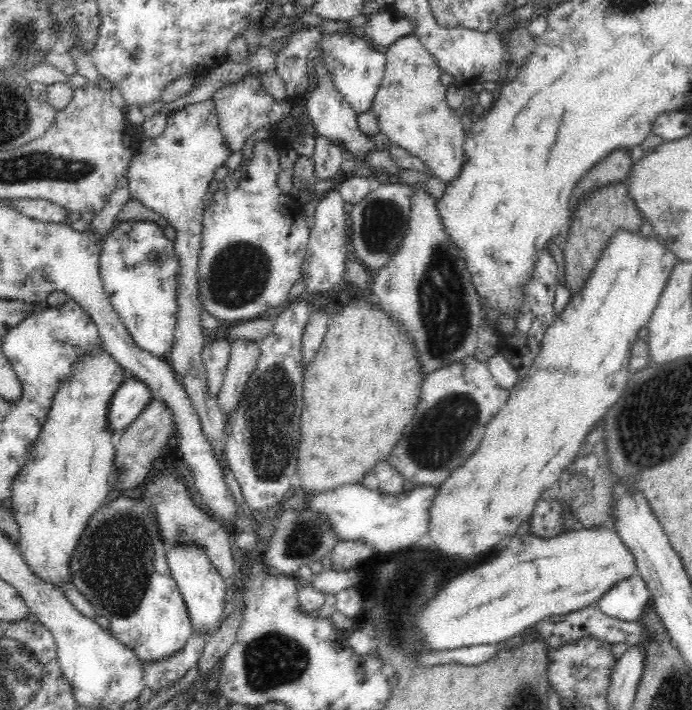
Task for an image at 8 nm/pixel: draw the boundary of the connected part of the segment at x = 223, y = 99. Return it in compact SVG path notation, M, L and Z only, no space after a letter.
M244 75L244 78L220 88L213 94L211 100L216 105L216 112L219 119L219 128L226 139L226 145L236 152L244 148L246 140L256 131L265 126L280 124L286 117L290 117L293 102L291 99L276 102L267 94L264 88L265 83L258 77Z

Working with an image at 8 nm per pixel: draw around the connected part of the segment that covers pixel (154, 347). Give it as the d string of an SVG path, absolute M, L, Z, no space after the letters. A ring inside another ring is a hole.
M131 221L122 222L114 226L112 232L105 236L99 256L99 273L103 288L118 313L122 324L134 340L134 344L154 356L163 358L163 354L170 351L174 341L176 328L176 314L178 314L178 270L180 261L174 253L174 242L166 240L160 226L153 222Z

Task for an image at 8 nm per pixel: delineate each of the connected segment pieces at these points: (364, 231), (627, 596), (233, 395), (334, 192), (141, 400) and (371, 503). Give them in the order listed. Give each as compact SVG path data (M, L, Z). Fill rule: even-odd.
M386 179L375 184L367 198L354 204L350 212L352 219L352 246L355 255L371 273L383 267L396 252L404 238L411 211L414 185L400 184L393 179Z
M636 570L630 577L612 586L607 594L596 602L596 606L611 618L638 622L653 606L653 599L640 572Z
M246 338L229 340L230 356L218 392L217 402L224 414L231 415L240 402L250 375L256 368L261 348L260 342Z
M336 184L332 190L322 197L316 206L313 216L313 226L310 227L309 243L306 258L301 264L301 277L306 284L304 293L315 294L332 288L335 284L346 284L343 280L345 271L346 226L344 225L344 200L341 198L339 186Z
M127 376L110 400L108 425L112 434L122 434L138 418L144 406L150 404L152 398L152 393L144 381Z
M360 482L340 485L332 490L318 494L306 493L304 505L322 513L332 529L335 530L339 542L356 542L362 540L371 545L378 554L391 555L414 544L418 538L428 533L430 526L430 504L438 487L420 485L410 491L402 491L397 495L387 495L377 489L370 490Z

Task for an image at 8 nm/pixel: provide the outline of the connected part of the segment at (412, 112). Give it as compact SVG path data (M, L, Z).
M408 34L392 42L386 50L386 67L382 84L370 106L376 116L379 132L391 143L417 156L431 175L452 182L462 170L465 130L456 110L448 107L450 90L442 86L436 58L422 46L417 36Z

